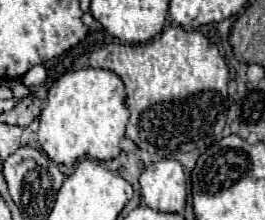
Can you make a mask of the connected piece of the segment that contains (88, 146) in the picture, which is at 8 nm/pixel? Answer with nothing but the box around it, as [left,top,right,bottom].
[38,68,128,166]

